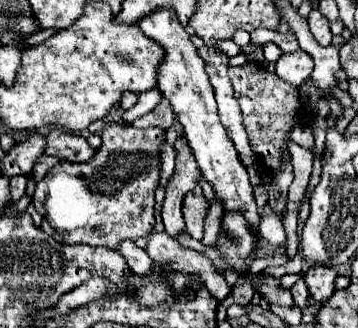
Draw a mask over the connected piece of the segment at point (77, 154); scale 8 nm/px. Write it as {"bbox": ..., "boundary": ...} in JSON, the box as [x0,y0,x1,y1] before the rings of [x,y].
{"bbox":[45,129,95,163],"boundary":[[[51,129],[47,133],[47,145],[45,145],[45,155],[55,155],[59,159],[67,159],[71,163],[79,161],[91,161],[95,157],[95,151],[87,139],[79,133],[67,133],[61,129]]]}

